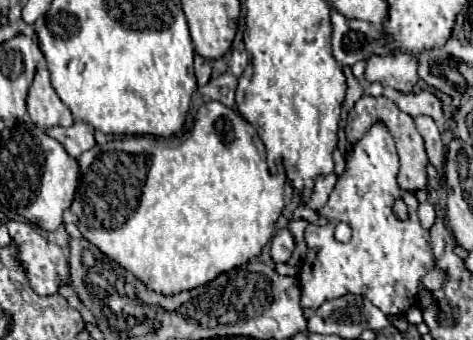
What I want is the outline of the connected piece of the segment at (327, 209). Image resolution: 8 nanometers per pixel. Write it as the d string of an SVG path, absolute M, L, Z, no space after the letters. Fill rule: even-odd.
M382 121L372 123L354 145L344 173L318 215L328 223L308 225L304 231L308 253L298 273L302 309L316 311L324 301L344 295L366 295L384 315L402 315L416 305L420 279L434 267L436 259L430 247L430 231L418 221L418 199L398 185L398 153L392 133ZM396 199L408 205L408 221L394 217L392 205ZM338 223L350 225L352 239L348 243L334 239Z

